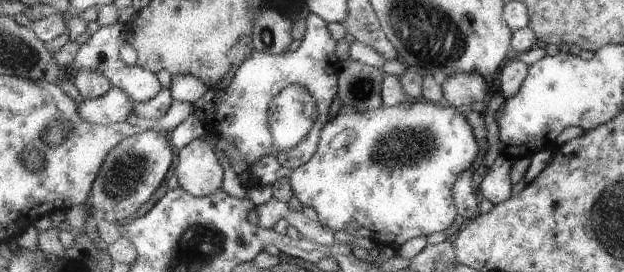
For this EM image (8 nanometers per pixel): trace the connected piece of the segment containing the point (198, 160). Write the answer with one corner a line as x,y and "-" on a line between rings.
208,138
196,139
177,151
178,163
175,166
174,174
181,187
195,196
210,196
222,189
222,184
224,184
224,168
220,164
220,158
210,145
212,142

